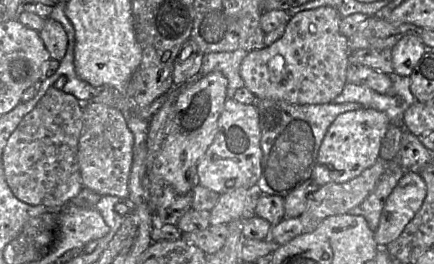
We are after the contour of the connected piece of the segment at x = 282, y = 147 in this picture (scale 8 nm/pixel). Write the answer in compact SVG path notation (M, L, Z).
M270 99L254 104L259 110L263 152L262 173L256 186L263 195L282 198L312 178L322 141L337 116L364 107L356 102L300 105Z

